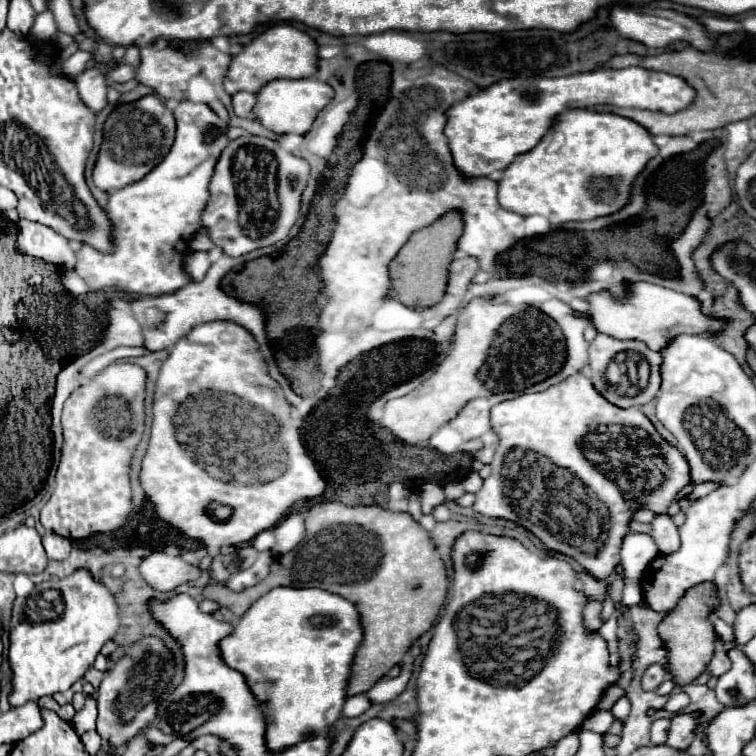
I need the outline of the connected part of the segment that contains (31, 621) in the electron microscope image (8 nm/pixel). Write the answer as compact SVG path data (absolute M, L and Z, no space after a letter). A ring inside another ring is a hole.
M87 570L39 584L29 596L17 598L9 622L9 666L11 666L11 708L29 700L69 690L87 668L93 666L101 646L117 634L119 610L113 594ZM47 614L61 618L49 620Z

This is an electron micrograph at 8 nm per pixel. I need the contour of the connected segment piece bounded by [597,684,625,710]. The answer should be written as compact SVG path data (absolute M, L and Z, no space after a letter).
M611 684L611 686L605 688L601 700L597 702L597 708L599 708L599 710L611 710L613 704L615 704L619 698L623 698L623 696L625 696L625 690L621 690L619 686Z

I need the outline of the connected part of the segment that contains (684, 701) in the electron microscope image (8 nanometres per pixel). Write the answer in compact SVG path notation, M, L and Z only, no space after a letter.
M678 693L671 696L665 704L665 709L675 714L680 713L690 703L689 697L685 693Z

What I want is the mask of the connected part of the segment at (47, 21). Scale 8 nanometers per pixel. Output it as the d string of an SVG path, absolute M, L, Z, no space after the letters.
M47 10L43 14L37 14L35 24L33 24L33 28L29 32L31 32L31 38L43 40L43 42L47 42L51 36L55 36L57 24L55 24L55 18L53 18L51 10Z

